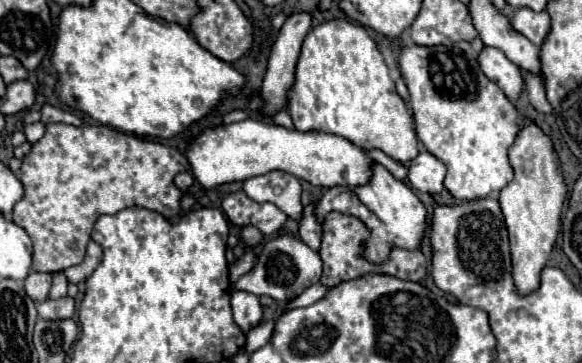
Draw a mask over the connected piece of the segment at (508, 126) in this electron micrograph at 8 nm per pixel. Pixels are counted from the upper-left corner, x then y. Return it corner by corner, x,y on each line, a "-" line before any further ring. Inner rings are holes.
457,45
403,47
399,65
411,93
417,137
431,155
447,165
447,191
459,201
497,195
513,179
507,151
521,131
515,105
483,75
477,55
467,55

